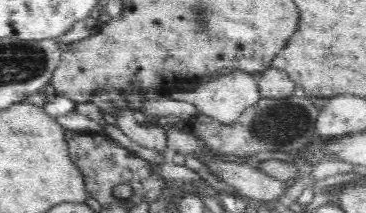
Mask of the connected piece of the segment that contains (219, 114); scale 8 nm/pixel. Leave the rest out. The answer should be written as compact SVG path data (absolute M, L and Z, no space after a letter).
M232 70L219 73L213 79L199 85L194 91L172 91L169 94L172 99L186 101L195 105L197 112L204 114L222 124L232 124L249 109L252 108L261 98L259 94L259 81L257 73Z

